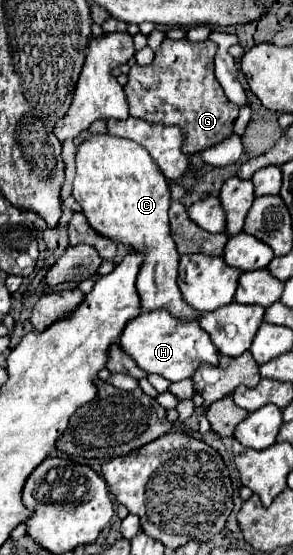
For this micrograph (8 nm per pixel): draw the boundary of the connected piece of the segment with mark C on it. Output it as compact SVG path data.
M112 135L88 137L76 151L72 195L82 205L82 211L96 233L146 255L146 261L142 261L142 269L136 277L136 289L144 311L168 309L168 313L184 321L200 317L196 309L190 309L186 301L182 301L182 293L176 285L180 255L168 225L168 181L142 145Z

